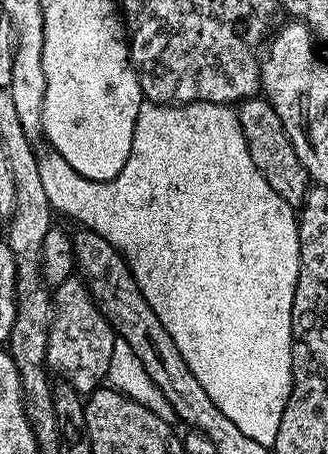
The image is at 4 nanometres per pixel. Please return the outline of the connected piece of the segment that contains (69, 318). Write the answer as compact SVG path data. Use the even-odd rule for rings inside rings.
M70 276L53 289L54 321L48 334L46 367L51 373L66 372L65 379L73 383L80 394L89 394L110 375L112 350L114 349L114 327L104 318L97 304L90 299L90 290L85 280Z

